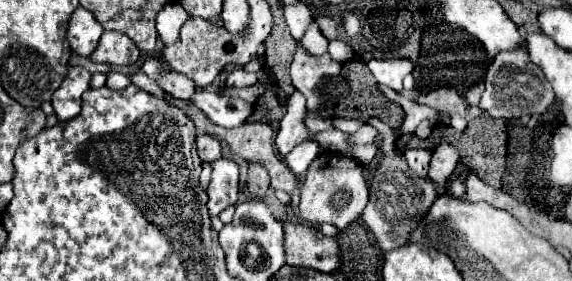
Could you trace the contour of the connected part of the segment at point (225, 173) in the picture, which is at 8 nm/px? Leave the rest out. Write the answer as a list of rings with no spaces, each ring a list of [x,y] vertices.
[[[217,159],[211,163],[211,183],[207,187],[209,213],[219,215],[229,205],[235,205],[239,195],[239,167],[231,159]]]

